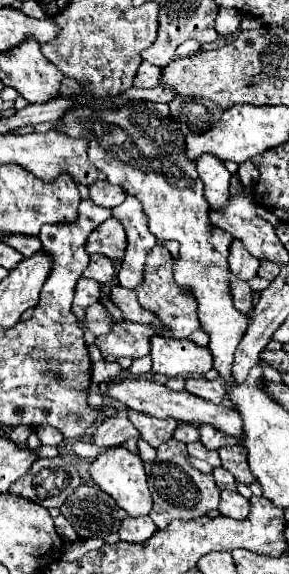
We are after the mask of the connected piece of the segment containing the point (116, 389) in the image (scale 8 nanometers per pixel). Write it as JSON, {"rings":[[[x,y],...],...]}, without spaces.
{"rings":[[[127,377],[127,379],[115,379],[111,381],[111,385],[105,387],[105,391],[101,391],[107,397],[113,397],[115,401],[121,401],[127,409],[139,411],[139,413],[147,413],[159,419],[177,419],[179,423],[193,423],[193,425],[203,425],[209,423],[217,429],[221,429],[223,433],[231,435],[231,437],[241,437],[241,417],[237,415],[235,409],[231,407],[223,407],[223,405],[211,405],[209,401],[195,397],[187,391],[171,391],[165,385],[159,385],[155,381],[143,379],[143,377]]]}

